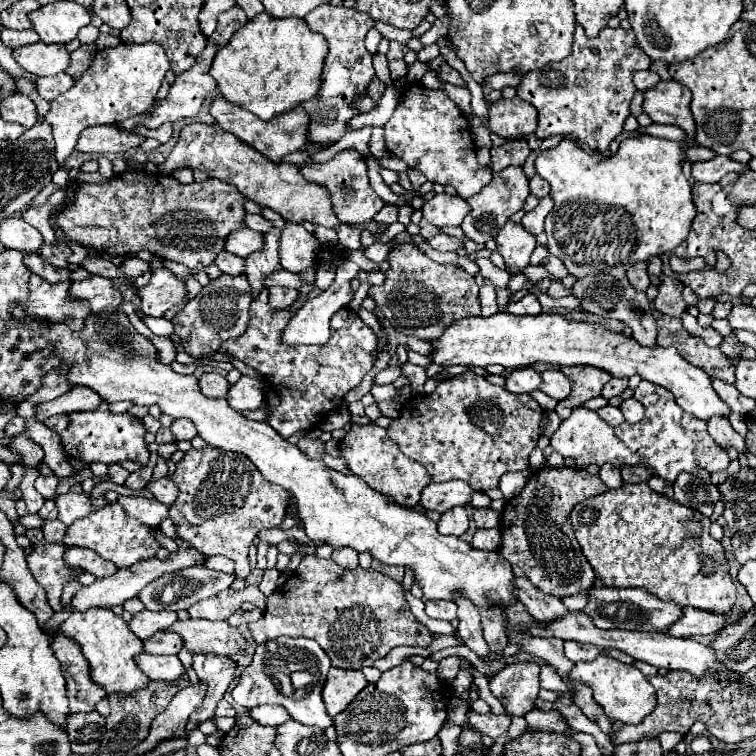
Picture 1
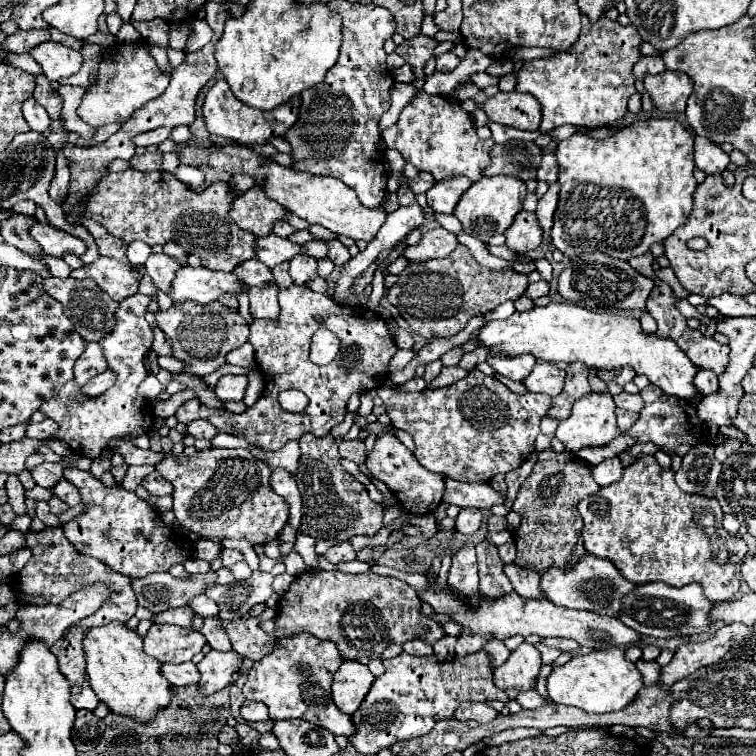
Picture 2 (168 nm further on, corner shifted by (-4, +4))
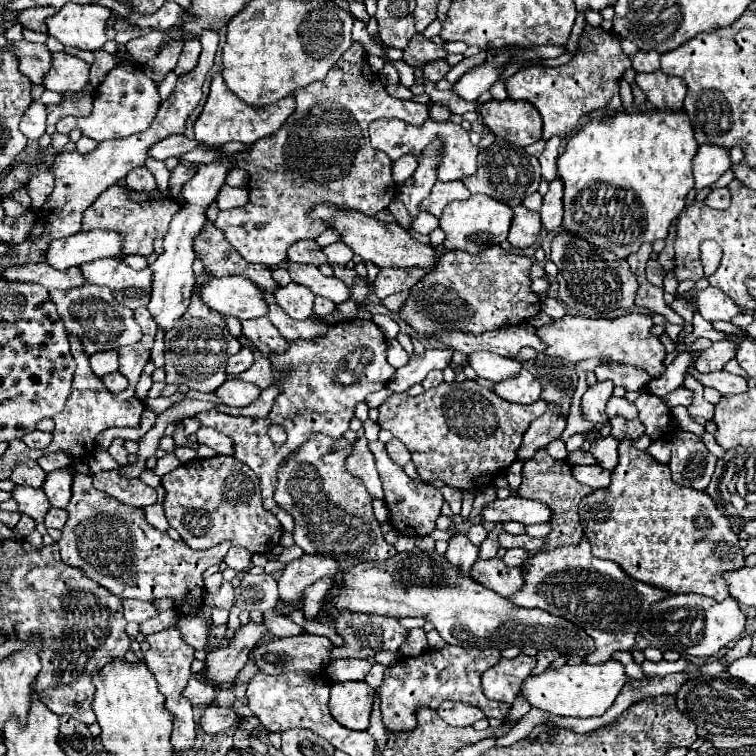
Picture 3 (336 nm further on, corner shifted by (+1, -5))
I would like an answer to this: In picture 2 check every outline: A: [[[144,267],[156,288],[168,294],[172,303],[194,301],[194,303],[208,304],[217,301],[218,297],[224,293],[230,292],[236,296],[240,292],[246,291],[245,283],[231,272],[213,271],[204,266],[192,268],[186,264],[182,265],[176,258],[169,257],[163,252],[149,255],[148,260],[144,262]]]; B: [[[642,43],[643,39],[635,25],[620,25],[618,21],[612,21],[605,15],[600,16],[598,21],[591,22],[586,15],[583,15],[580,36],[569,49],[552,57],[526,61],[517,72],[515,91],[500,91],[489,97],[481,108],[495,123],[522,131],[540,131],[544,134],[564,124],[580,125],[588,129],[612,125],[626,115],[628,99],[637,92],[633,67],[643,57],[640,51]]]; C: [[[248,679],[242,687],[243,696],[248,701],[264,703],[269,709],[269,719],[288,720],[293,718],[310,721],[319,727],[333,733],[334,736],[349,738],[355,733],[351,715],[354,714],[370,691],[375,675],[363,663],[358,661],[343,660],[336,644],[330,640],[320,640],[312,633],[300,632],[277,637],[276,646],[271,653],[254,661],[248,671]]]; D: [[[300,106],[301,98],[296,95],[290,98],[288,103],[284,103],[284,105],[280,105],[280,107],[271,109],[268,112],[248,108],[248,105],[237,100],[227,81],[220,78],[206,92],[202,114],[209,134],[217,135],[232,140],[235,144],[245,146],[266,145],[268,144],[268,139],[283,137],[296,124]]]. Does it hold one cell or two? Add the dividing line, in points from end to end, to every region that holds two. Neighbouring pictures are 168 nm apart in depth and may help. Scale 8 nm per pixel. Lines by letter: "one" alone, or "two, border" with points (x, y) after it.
A: two, border (182, 265), (175, 272), (167, 293)
B: two, border (515, 90), (529, 93), (539, 104), (541, 115), (539, 130)
C: two, border (343, 660), (332, 675), (330, 695), (335, 706), (342, 712), (350, 715)
D: one

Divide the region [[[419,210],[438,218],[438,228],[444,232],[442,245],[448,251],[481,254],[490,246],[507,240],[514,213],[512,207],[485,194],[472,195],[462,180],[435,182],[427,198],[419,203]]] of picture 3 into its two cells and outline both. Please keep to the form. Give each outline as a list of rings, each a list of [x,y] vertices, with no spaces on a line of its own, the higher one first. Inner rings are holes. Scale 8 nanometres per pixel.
[[[462,180],[438,181],[431,188],[429,196],[419,203],[419,210],[432,214],[434,218],[439,218],[449,202],[468,200],[470,196],[472,194]]]
[[[485,194],[472,195],[468,200],[449,202],[438,218],[438,228],[444,232],[442,245],[448,251],[481,254],[490,246],[500,245],[507,240],[513,216],[512,207]]]

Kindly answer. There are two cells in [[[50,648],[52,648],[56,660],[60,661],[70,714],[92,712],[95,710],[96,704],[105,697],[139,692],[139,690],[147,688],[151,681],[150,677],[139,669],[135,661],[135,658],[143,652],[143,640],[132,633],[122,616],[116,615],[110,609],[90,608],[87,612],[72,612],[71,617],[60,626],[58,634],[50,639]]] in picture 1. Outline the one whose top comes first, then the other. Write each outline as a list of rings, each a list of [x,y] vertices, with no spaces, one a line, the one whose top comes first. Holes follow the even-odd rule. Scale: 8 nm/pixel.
[[[103,608],[72,612],[71,617],[60,626],[59,632],[65,633],[77,643],[89,665],[89,680],[104,689],[108,697],[127,695],[148,687],[151,679],[139,669],[135,661],[135,658],[143,652],[143,640],[132,633],[122,616]]]
[[[58,632],[50,639],[50,648],[56,660],[60,661],[70,714],[94,711],[96,704],[108,696],[104,689],[89,680],[89,665],[80,647],[65,633]]]

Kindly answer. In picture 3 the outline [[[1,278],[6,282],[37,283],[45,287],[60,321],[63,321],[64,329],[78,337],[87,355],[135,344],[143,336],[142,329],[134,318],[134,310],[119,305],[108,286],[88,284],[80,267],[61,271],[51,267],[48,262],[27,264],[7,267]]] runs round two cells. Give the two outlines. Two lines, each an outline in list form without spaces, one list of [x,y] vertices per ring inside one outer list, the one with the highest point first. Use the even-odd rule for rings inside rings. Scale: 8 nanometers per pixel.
[[[48,262],[7,267],[1,278],[6,282],[37,283],[48,291],[51,289],[67,290],[88,284],[80,267],[61,271],[51,267]]]
[[[87,284],[67,290],[51,289],[48,292],[64,329],[78,337],[87,355],[135,344],[143,336],[134,318],[134,310],[119,305],[108,286]]]

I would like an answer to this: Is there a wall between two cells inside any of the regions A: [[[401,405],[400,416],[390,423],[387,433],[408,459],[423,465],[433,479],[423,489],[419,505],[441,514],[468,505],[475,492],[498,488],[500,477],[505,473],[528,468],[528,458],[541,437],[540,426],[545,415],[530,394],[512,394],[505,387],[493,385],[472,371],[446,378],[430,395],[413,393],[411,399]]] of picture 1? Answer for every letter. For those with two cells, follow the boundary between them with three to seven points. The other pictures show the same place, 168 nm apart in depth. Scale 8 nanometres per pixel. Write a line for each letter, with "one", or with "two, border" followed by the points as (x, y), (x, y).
A: two, border (433, 482), (461, 479), (475, 491)

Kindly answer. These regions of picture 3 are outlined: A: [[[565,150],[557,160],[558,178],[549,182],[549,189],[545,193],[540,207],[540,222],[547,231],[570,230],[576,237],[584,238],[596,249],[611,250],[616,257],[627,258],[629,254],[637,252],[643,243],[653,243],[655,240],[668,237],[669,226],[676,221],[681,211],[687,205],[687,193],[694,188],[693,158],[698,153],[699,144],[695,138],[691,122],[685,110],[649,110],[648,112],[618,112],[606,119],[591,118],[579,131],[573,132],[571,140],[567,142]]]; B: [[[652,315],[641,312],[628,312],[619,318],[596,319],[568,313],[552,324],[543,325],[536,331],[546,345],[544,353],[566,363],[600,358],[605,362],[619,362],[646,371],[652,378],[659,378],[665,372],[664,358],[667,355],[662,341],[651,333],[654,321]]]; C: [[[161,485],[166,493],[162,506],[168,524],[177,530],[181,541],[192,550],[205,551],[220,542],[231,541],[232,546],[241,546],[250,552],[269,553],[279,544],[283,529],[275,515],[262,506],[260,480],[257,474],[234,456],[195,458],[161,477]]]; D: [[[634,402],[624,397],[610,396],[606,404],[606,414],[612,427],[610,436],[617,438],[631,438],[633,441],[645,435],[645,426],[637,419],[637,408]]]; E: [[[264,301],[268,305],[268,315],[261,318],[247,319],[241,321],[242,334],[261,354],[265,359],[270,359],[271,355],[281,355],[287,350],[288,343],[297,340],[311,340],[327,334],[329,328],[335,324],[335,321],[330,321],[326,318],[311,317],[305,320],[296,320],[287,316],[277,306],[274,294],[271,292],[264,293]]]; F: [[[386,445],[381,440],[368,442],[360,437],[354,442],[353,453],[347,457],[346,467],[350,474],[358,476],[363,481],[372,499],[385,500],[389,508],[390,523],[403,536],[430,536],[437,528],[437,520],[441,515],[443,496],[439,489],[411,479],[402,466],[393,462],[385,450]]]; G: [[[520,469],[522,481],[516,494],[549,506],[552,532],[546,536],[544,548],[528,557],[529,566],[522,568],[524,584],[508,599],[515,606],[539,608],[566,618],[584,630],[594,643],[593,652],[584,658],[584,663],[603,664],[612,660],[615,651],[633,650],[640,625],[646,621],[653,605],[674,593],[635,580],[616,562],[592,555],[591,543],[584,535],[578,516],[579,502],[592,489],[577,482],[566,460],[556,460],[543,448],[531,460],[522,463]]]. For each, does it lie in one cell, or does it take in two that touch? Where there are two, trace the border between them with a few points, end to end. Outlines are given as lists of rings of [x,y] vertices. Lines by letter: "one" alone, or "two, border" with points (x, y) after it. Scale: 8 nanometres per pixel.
A: two, border (558, 177), (563, 182), (562, 228)
B: one
C: one
D: two, border (610, 419), (615, 416), (636, 419)
E: two, border (266, 316), (277, 330), (287, 343)
F: two, border (368, 442), (367, 447), (373, 457), (373, 463), (381, 482), (382, 497)
G: two, border (583, 534), (576, 543), (537, 552)

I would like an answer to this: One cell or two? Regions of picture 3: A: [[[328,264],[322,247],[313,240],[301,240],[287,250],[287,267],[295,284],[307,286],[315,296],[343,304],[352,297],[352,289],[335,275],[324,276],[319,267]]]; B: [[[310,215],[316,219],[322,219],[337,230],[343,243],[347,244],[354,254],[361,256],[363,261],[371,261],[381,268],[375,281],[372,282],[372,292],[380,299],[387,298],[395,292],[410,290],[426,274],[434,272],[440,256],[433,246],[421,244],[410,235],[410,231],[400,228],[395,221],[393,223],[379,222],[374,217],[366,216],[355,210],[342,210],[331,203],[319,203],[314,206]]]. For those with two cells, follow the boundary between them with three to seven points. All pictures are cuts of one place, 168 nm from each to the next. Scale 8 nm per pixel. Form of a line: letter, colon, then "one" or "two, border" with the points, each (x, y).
A: two, border (287, 261), (309, 263), (318, 267)
B: two, border (381, 269), (383, 267), (410, 268), (416, 266), (426, 273)

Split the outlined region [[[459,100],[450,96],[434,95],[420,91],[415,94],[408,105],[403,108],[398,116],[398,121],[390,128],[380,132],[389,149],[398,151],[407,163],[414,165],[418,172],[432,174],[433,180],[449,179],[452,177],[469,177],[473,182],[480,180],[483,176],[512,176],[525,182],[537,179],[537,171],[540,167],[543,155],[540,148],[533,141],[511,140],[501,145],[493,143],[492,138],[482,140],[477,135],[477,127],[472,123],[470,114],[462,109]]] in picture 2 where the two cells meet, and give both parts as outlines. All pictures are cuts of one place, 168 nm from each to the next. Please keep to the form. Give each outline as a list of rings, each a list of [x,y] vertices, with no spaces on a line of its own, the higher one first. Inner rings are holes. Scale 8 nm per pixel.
[[[420,91],[400,112],[398,121],[390,128],[380,132],[381,139],[384,139],[389,149],[398,151],[407,163],[414,165],[418,172],[432,174],[435,181],[452,177],[469,177],[471,181],[476,182],[483,177],[484,169],[491,165],[490,151],[495,143],[493,143],[492,138],[482,140],[477,135],[477,127],[472,123],[471,115],[464,111],[460,104],[459,100],[455,100],[450,96],[434,95]]]
[[[511,140],[492,146],[491,165],[486,167],[483,176],[512,176],[525,182],[537,179],[543,155],[533,141]]]

